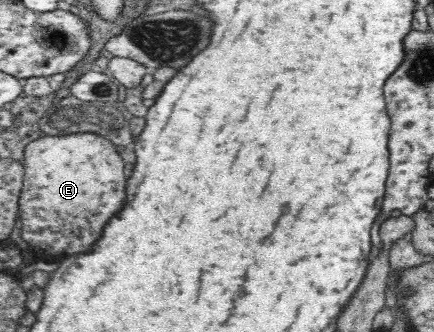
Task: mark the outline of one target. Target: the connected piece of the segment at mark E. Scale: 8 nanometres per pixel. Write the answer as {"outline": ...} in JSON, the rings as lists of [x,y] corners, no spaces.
{"outline":[[[96,133],[49,136],[29,141],[24,150],[24,181],[19,196],[21,238],[47,262],[87,253],[105,224],[125,206],[125,164],[115,146]]]}

